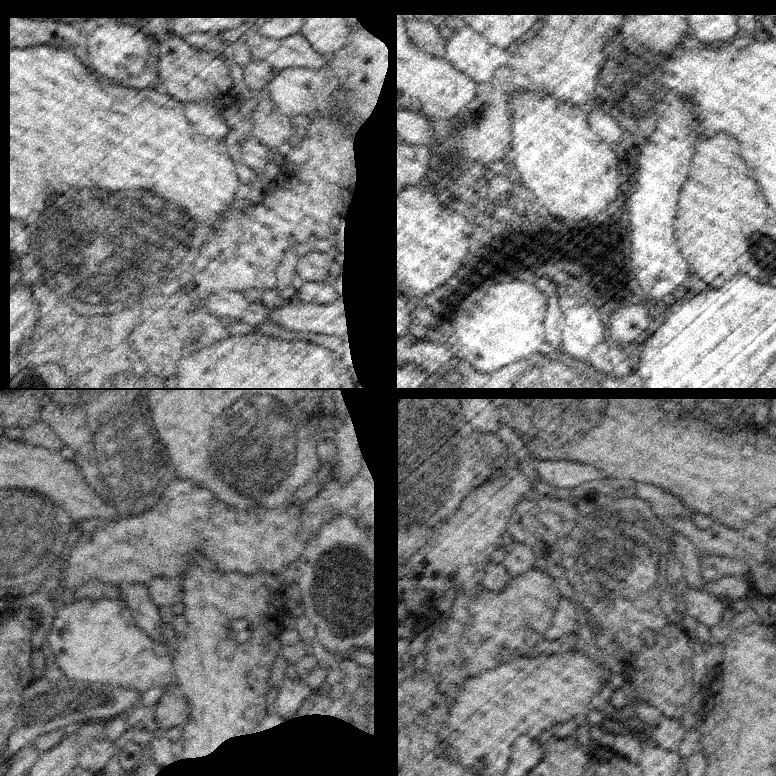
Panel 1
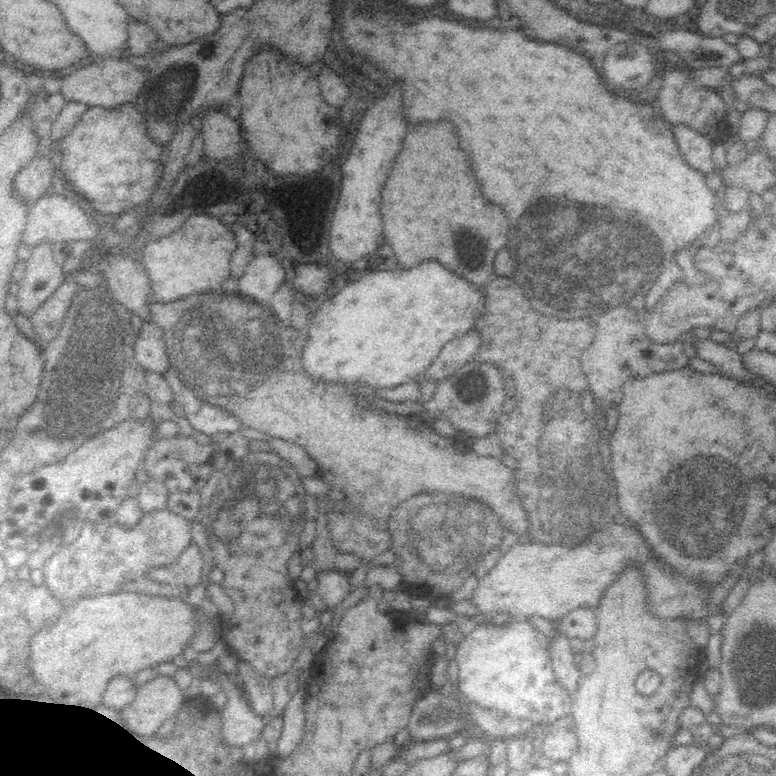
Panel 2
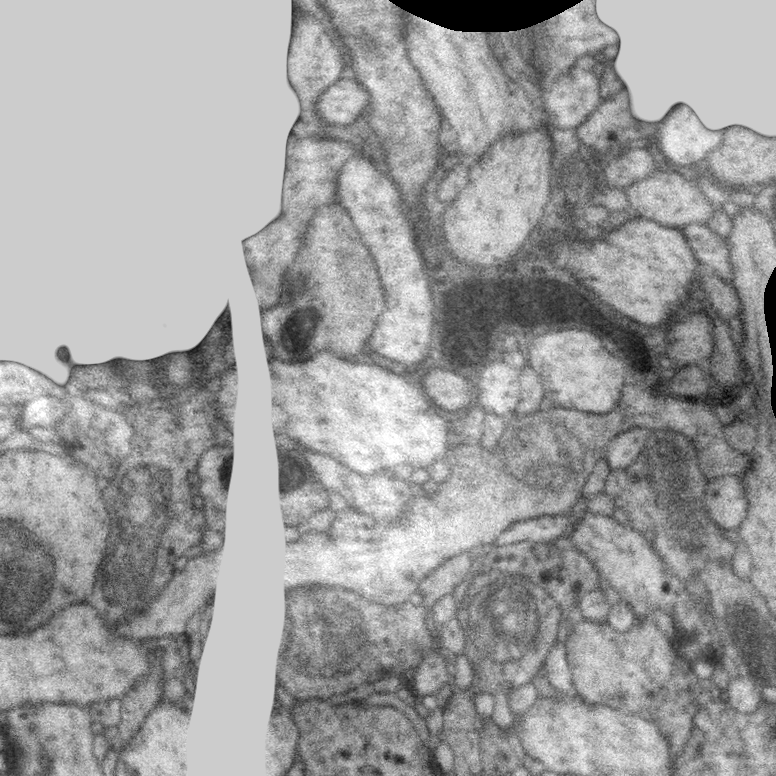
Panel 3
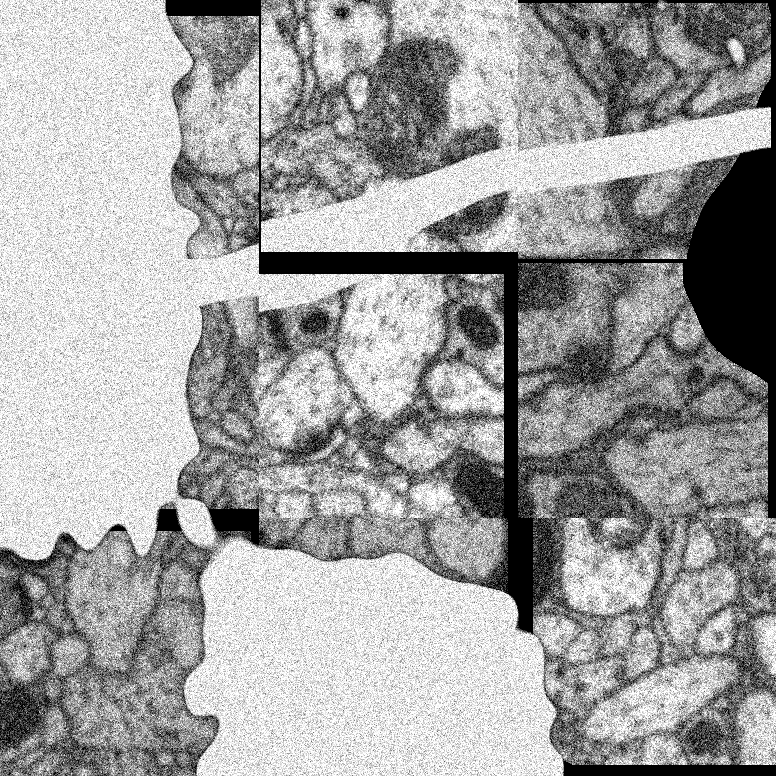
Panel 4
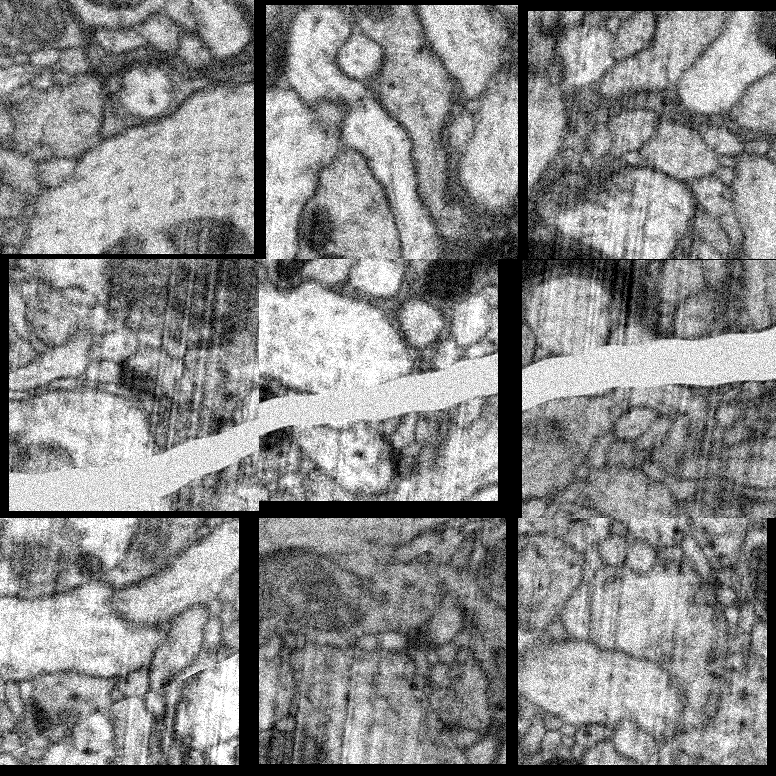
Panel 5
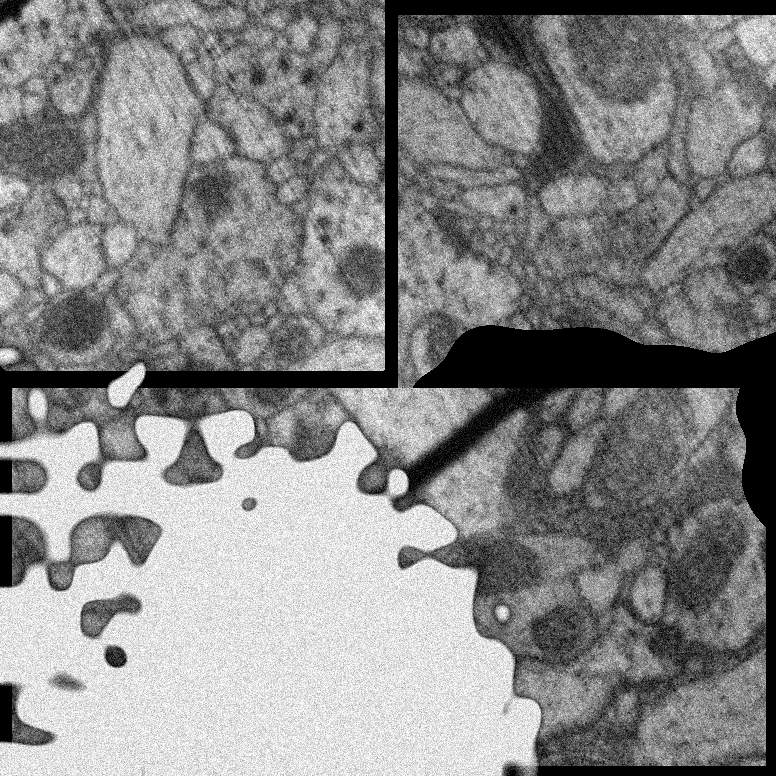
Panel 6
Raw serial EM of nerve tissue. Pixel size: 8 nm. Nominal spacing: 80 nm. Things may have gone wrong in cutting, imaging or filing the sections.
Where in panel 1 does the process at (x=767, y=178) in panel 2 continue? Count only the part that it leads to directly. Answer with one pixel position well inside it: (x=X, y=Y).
(x=276, y=129)

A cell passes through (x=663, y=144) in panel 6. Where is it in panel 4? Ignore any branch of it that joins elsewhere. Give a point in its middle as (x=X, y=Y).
(x=617, y=630)

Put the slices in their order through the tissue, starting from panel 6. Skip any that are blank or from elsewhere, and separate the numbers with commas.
6, 4, 5, 3, 1, 2

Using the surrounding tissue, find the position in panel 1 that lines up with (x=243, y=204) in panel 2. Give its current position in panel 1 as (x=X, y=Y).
(x=543, y=264)

